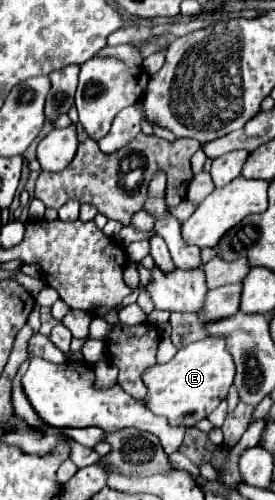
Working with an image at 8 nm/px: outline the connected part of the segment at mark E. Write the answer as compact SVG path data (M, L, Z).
M207 336L181 348L167 364L155 364L143 374L143 380L149 388L145 402L153 414L165 416L169 424L193 426L219 406L233 384L233 376L235 360L227 350L227 338Z

